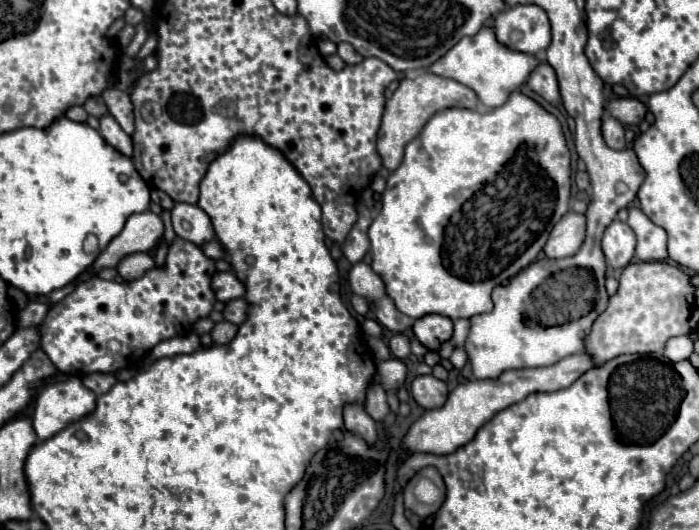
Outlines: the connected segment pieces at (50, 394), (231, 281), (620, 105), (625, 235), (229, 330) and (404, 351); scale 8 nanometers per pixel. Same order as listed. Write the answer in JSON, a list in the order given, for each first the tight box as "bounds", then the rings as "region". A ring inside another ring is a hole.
[{"bounds":[33,377,95,441],"region":[[[79,377],[47,383],[33,409],[33,429],[41,441],[49,439],[65,425],[89,415],[95,409],[95,393]]]},{"bounds":[213,271,245,301],"region":[[[233,271],[227,273],[217,273],[213,277],[213,291],[219,301],[231,301],[245,297],[245,285],[239,281],[239,277]]]},{"bounds":[609,97,647,125],"region":[[[619,97],[609,103],[609,113],[625,125],[637,125],[645,119],[647,107],[635,97]]]},{"bounds":[603,219,635,269],"region":[[[615,219],[603,235],[603,253],[605,259],[611,267],[615,269],[623,269],[625,265],[629,265],[635,257],[635,237],[633,237],[633,229],[629,229],[627,223],[621,223],[619,219]]]},{"bounds":[211,321,237,345],"region":[[[221,321],[221,323],[217,323],[215,327],[213,327],[213,331],[211,331],[211,337],[213,337],[213,341],[217,343],[217,345],[227,345],[229,341],[233,341],[233,337],[237,335],[237,325],[233,325],[233,323],[229,323],[229,321]]]},{"bounds":[389,335,411,359],"region":[[[393,335],[389,341],[389,349],[393,353],[393,357],[397,359],[405,359],[411,351],[409,351],[409,339],[405,335]]]}]

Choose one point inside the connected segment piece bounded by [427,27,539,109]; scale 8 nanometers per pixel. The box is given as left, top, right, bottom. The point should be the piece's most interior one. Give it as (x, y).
(481, 63)

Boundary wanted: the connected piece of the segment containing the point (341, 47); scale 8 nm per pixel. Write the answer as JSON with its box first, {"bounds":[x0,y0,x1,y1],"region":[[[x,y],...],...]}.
{"bounds":[337,43,363,65],"region":[[[339,43],[337,45],[337,55],[347,63],[347,65],[355,65],[355,63],[361,63],[363,57],[359,53],[355,53],[355,49],[349,45],[349,43]]]}

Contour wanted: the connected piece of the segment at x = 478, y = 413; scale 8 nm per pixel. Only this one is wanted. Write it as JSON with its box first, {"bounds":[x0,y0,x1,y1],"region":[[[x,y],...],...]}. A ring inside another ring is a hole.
{"bounds":[403,351,595,455],"region":[[[583,351],[583,353],[575,353],[569,355],[549,367],[537,367],[537,369],[515,369],[515,371],[505,371],[495,379],[473,379],[467,383],[457,385],[451,393],[449,399],[443,407],[439,409],[431,409],[427,413],[423,413],[407,431],[403,445],[411,451],[421,451],[421,453],[433,453],[433,455],[449,455],[455,449],[459,449],[461,445],[469,443],[477,429],[487,423],[495,413],[499,413],[501,409],[523,401],[529,393],[537,393],[537,391],[559,391],[559,389],[567,389],[569,385],[573,385],[577,381],[577,377],[581,377],[585,371],[589,371],[591,367],[595,367],[595,361],[591,357],[591,353]]]}

